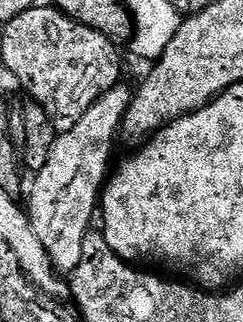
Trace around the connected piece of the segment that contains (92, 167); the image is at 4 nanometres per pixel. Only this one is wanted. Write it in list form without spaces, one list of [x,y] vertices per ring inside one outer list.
[[[125,85],[112,87],[106,95],[101,95],[71,130],[58,134],[47,157],[47,165],[32,176],[33,188],[27,191],[29,225],[35,237],[39,237],[39,245],[47,249],[47,257],[51,257],[53,266],[58,269],[82,266],[85,234],[89,231],[93,215],[95,219],[95,208],[110,170],[109,154],[113,151],[113,138],[118,138],[121,122],[133,96],[134,92],[128,91]]]

